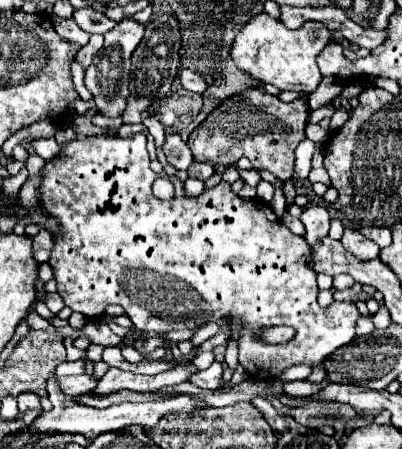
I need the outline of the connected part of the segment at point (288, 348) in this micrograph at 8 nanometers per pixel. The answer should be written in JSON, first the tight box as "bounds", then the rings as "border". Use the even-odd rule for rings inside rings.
{"bounds":[41,134,359,378],"border":[[[133,134],[129,138],[119,138],[119,136],[79,136],[73,142],[69,142],[53,160],[49,160],[45,164],[45,168],[41,170],[43,174],[43,182],[41,182],[41,204],[43,208],[57,216],[61,222],[61,234],[55,236],[55,246],[51,250],[51,258],[49,264],[55,272],[55,280],[57,280],[57,292],[59,296],[65,300],[65,306],[69,306],[73,312],[81,312],[85,314],[89,320],[97,320],[103,312],[105,306],[109,304],[119,304],[125,308],[125,314],[131,318],[133,326],[137,330],[149,332],[149,334],[165,334],[169,330],[183,330],[183,328],[199,328],[203,324],[209,322],[217,322],[217,320],[227,320],[225,328],[231,332],[235,322],[241,322],[241,334],[237,340],[237,352],[239,352],[239,364],[245,368],[245,372],[249,376],[255,378],[271,378],[271,376],[281,376],[287,368],[295,366],[295,364],[307,364],[307,366],[319,366],[329,354],[333,354],[333,350],[345,346],[347,342],[351,342],[355,338],[355,322],[359,318],[359,312],[353,304],[333,304],[329,308],[321,308],[317,304],[317,294],[319,294],[319,286],[315,280],[315,272],[309,266],[309,256],[311,256],[311,246],[307,244],[305,236],[297,236],[293,234],[287,226],[281,224],[281,220],[273,214],[273,210],[261,202],[261,200],[243,200],[239,198],[231,186],[227,182],[219,182],[215,188],[211,190],[203,190],[203,194],[195,196],[195,198],[187,198],[183,196],[183,182],[177,180],[175,176],[169,176],[169,180],[175,186],[175,196],[171,200],[159,200],[151,194],[151,184],[155,178],[159,178],[159,174],[155,174],[149,168],[149,158],[147,158],[147,148],[145,148],[147,140],[145,134]],[[261,326],[291,326],[295,328],[295,336],[285,342],[285,344],[263,344],[255,340],[255,330]]]}

